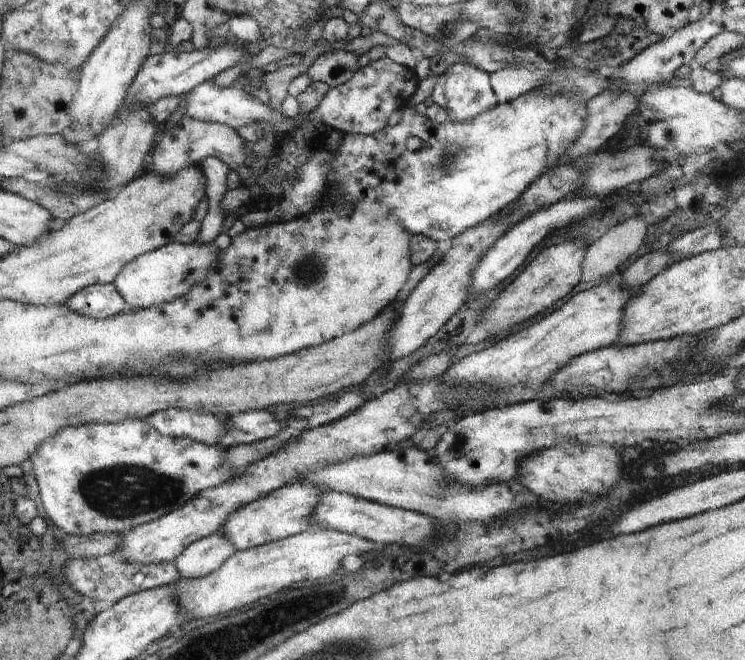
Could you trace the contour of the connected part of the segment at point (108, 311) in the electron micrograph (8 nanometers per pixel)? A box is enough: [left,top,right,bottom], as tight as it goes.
[67,283,130,319]

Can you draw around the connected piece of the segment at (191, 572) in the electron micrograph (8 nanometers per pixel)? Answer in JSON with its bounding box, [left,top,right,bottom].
[176,531,239,579]

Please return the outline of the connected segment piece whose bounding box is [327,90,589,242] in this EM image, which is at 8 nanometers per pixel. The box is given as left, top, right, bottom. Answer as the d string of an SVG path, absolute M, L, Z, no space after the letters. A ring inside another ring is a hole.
M532 90L514 100L495 104L466 123L448 120L435 123L408 106L398 124L386 125L374 135L343 133L344 144L337 151L331 174L330 192L346 193L357 200L358 208L394 217L402 228L414 235L423 234L436 242L453 240L518 201L581 135L589 119L589 106L578 96L550 96L544 90Z

